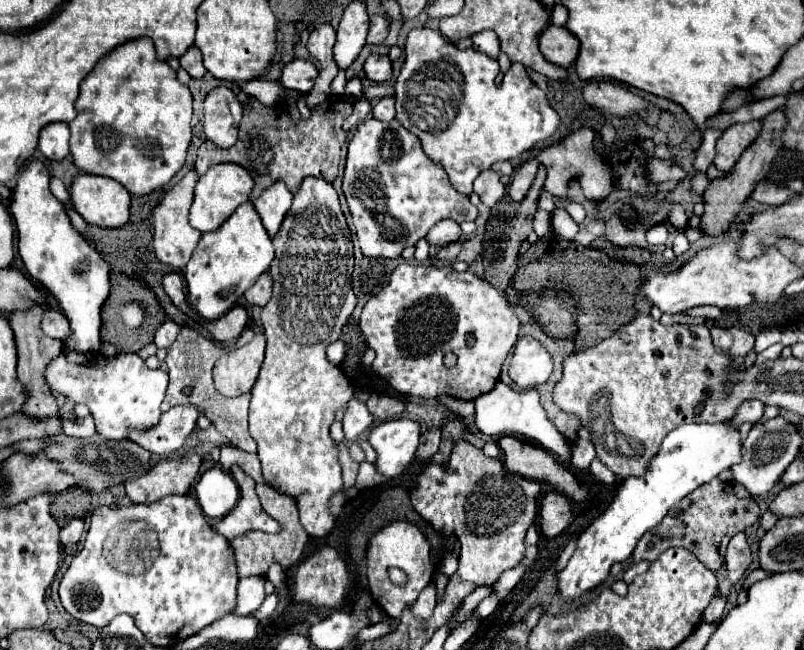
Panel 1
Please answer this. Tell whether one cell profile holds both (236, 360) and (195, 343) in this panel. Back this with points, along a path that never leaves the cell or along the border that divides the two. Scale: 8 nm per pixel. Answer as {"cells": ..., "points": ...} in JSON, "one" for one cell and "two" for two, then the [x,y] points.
{"cells":"two","points":[[224,352],[212,370],[215,389],[225,397],[238,397],[250,392]]}

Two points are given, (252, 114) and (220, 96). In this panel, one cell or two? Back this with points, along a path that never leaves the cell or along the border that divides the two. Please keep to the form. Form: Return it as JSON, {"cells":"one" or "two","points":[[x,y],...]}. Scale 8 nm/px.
{"cells":"two","points":[[207,140],[212,141],[223,149],[231,148],[236,143],[239,136],[241,119],[243,118],[242,104]]}

